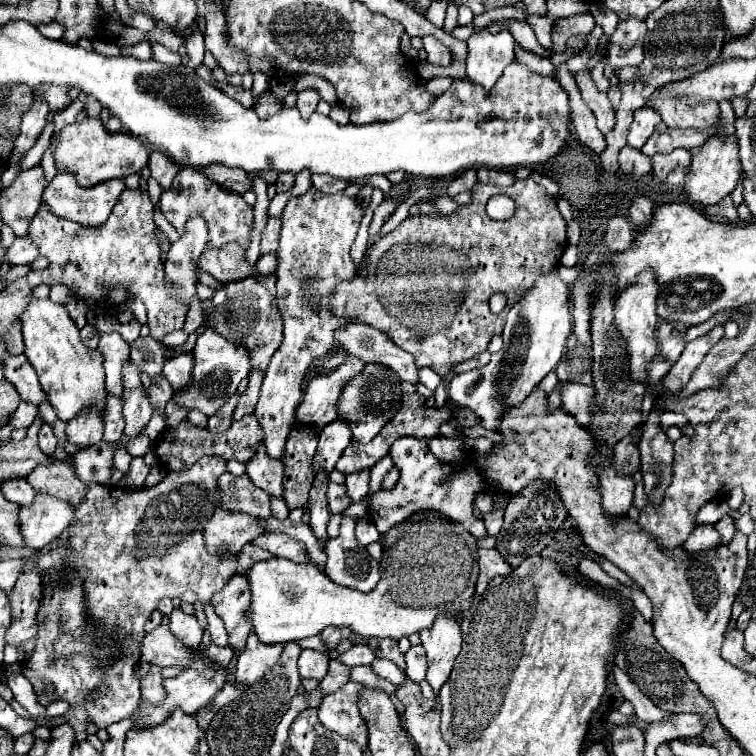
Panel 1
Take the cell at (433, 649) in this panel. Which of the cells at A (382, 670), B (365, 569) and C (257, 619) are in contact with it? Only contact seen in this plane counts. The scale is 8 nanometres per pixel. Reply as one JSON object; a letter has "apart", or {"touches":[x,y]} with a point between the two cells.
{"A":"apart","B":"apart","C":{"touches":[437,616]}}

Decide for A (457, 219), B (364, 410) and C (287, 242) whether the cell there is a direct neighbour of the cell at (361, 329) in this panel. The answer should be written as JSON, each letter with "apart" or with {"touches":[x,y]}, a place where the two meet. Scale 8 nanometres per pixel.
{"A":{"touches":[404,350]},"B":{"touches":[388,368]},"C":{"touches":[337,331]}}

